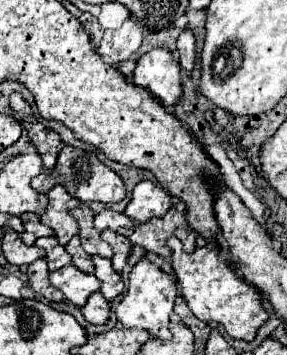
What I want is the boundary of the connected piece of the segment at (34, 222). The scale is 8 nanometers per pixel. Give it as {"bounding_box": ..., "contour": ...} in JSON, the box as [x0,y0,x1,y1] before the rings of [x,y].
{"bounding_box":[20,213,54,245],"contour":[[[24,213],[20,219],[22,219],[22,223],[24,223],[24,233],[22,233],[20,237],[22,237],[22,241],[24,241],[26,245],[34,245],[34,241],[36,241],[38,237],[54,235],[54,231],[52,231],[50,227],[42,225],[40,219],[38,219],[34,213]]]}

